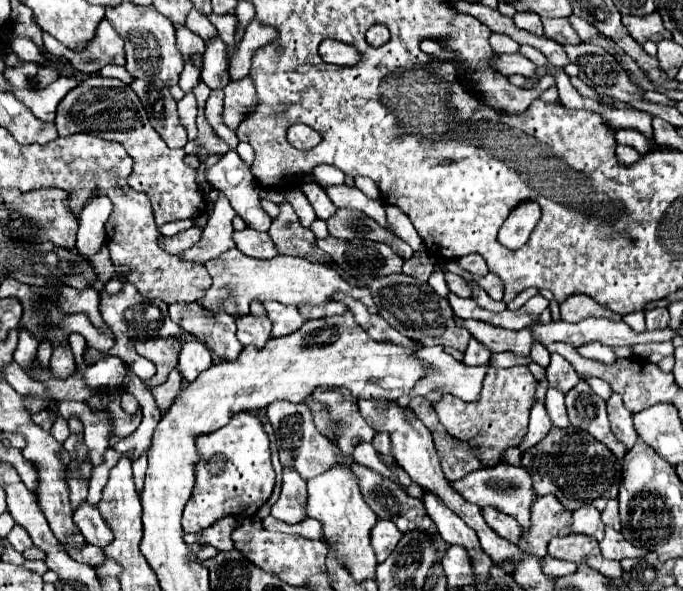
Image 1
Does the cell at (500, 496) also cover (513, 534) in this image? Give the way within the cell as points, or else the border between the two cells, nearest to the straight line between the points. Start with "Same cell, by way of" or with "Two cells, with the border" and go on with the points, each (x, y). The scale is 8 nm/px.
Two cells, with the border (481, 508), (491, 506), (499, 509), (499, 511), (503, 511), (503, 513), (507, 513), (507, 515), (517, 520), (522, 530)

